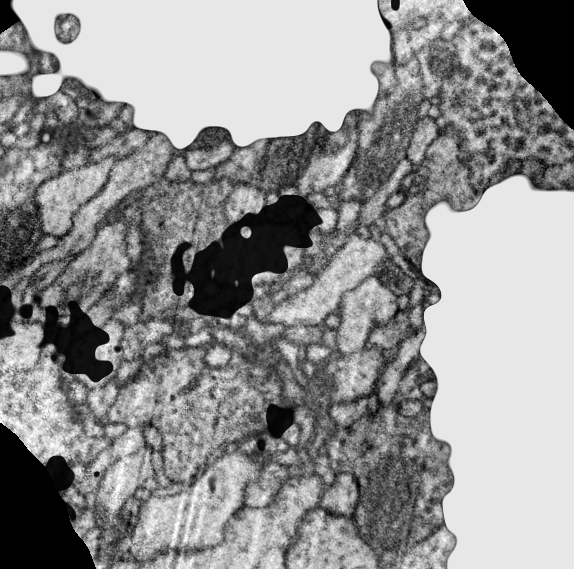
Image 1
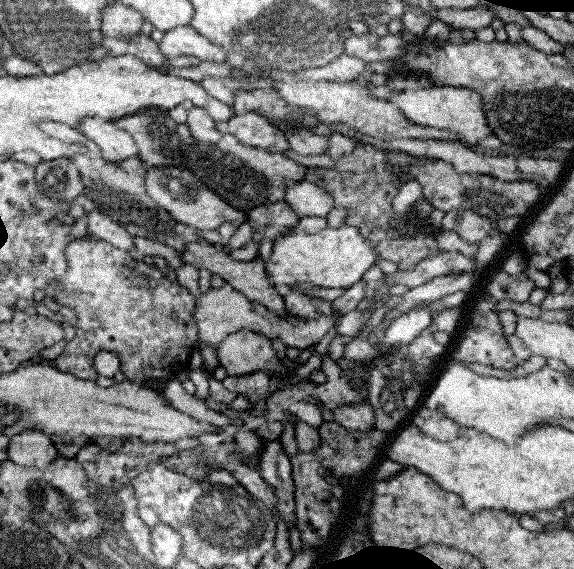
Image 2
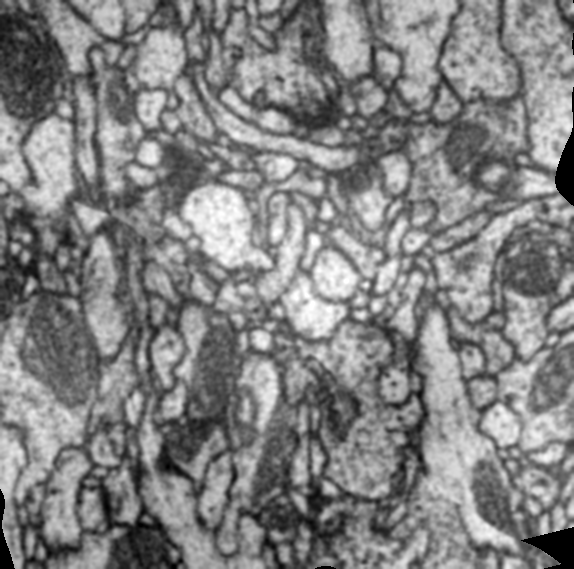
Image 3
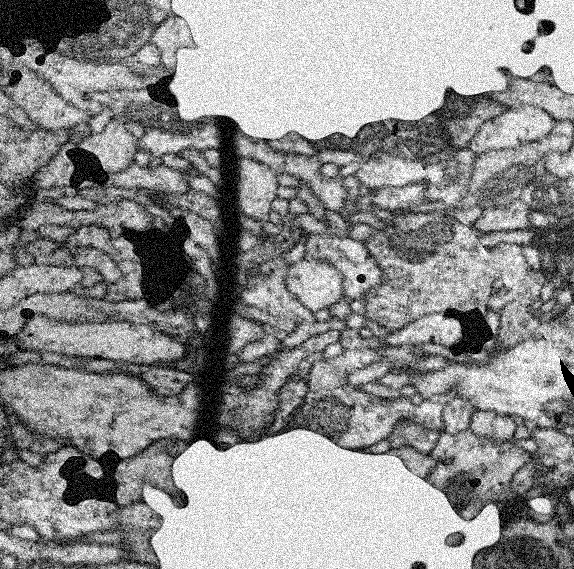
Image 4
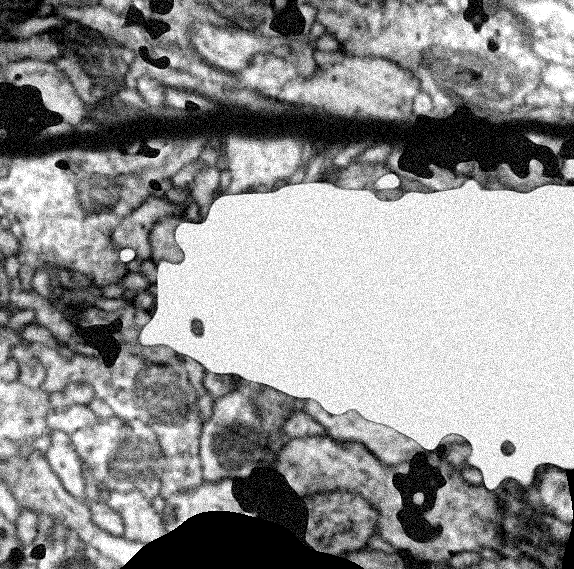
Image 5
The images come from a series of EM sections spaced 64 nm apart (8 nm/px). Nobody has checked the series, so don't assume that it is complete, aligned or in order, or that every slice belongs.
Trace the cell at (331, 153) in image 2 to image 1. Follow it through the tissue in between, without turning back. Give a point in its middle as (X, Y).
(178, 171)

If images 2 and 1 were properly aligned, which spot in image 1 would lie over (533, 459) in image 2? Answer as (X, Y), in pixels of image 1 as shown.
(206, 560)

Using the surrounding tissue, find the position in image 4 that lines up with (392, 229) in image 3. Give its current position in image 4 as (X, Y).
(267, 354)

